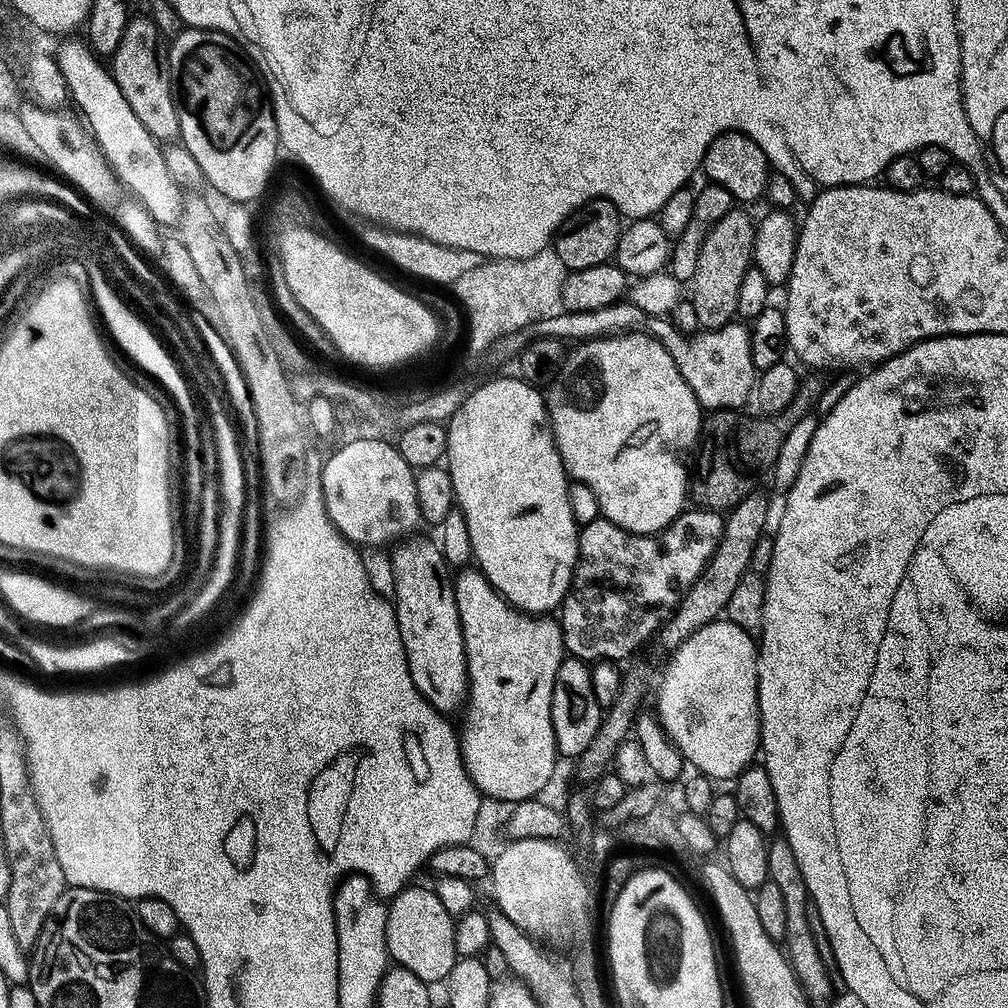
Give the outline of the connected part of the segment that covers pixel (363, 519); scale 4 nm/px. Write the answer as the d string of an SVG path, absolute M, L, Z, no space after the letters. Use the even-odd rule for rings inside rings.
M352 440L344 444L324 464L324 473L318 476L320 489L324 492L324 505L333 526L346 539L357 546L369 544L376 548L379 544L392 546L401 538L413 535L416 527L421 527L420 507L416 493L414 470L402 458L395 443L387 444L384 440Z

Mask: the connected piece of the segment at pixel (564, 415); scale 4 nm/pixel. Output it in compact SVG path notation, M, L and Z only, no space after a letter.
M622 332L618 336L599 336L597 340L582 340L575 346L567 349L566 355L560 361L551 377L552 385L546 388L546 403L548 405L548 417L552 423L552 433L556 439L556 445L560 451L560 457L564 463L564 471L575 483L590 486L594 498L598 498L600 515L603 519L614 522L614 526L622 526L622 530L633 532L639 536L655 536L663 528L668 528L681 512L685 511L690 500L690 468L684 465L684 452L691 450L701 439L700 415L702 409L698 398L694 398L694 390L686 386L686 378L674 366L674 358L662 347L655 336L647 332Z

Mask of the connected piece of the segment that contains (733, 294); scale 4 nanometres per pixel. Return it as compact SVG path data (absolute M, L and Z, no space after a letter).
M733 206L730 214L726 214L706 234L706 242L702 245L702 254L698 254L698 270L691 277L692 296L690 303L694 306L694 314L698 314L698 325L701 329L721 328L733 323L738 304L738 289L742 286L742 277L746 270L753 267L752 251L756 248L757 225L740 206Z

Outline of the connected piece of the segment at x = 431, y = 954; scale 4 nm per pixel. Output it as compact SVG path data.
M411 887L401 888L387 905L386 946L389 957L399 967L418 974L418 978L425 982L447 981L450 970L458 959L454 946L456 920L447 912L431 887Z

